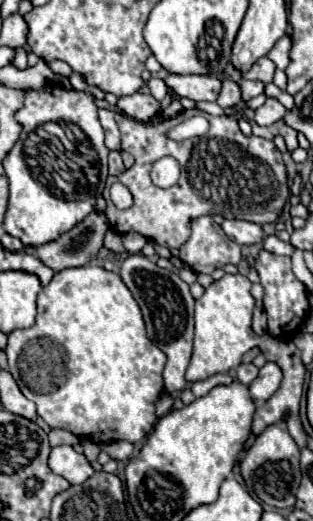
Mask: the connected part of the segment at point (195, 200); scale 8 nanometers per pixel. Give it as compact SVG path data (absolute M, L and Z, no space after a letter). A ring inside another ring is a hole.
M194 109L194 111L184 111L174 119L164 119L160 123L156 121L142 123L122 113L116 113L116 123L122 133L120 149L132 153L136 159L136 163L128 171L124 171L118 177L110 177L106 181L106 191L104 191L104 199L108 203L106 217L112 229L118 231L120 235L136 231L162 247L178 249L180 245L186 243L190 235L190 223L196 217L222 215L224 219L252 221L252 217L256 215L266 215L266 213L280 215L286 201L290 199L286 167L282 163L282 153L276 149L274 141L266 141L256 135L244 135L234 117L228 115L214 117L200 109ZM194 115L204 115L208 119L210 129L206 135L184 139L178 143L166 137L166 129ZM166 155L174 157L180 163L182 175L176 185L168 189L158 189L150 181L148 171L154 161ZM114 181L124 183L134 195L134 205L126 211L116 209L116 205L110 199L108 189Z

